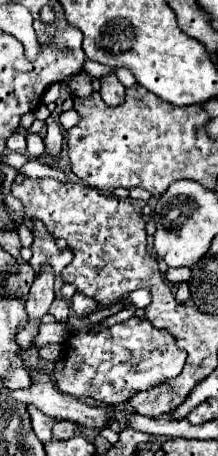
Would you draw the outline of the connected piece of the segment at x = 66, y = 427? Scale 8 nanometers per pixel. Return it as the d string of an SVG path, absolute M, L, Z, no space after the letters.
M59 420L59 422L55 422L53 436L55 436L55 440L69 440L69 438L75 436L75 430L77 430L77 426L73 422Z

